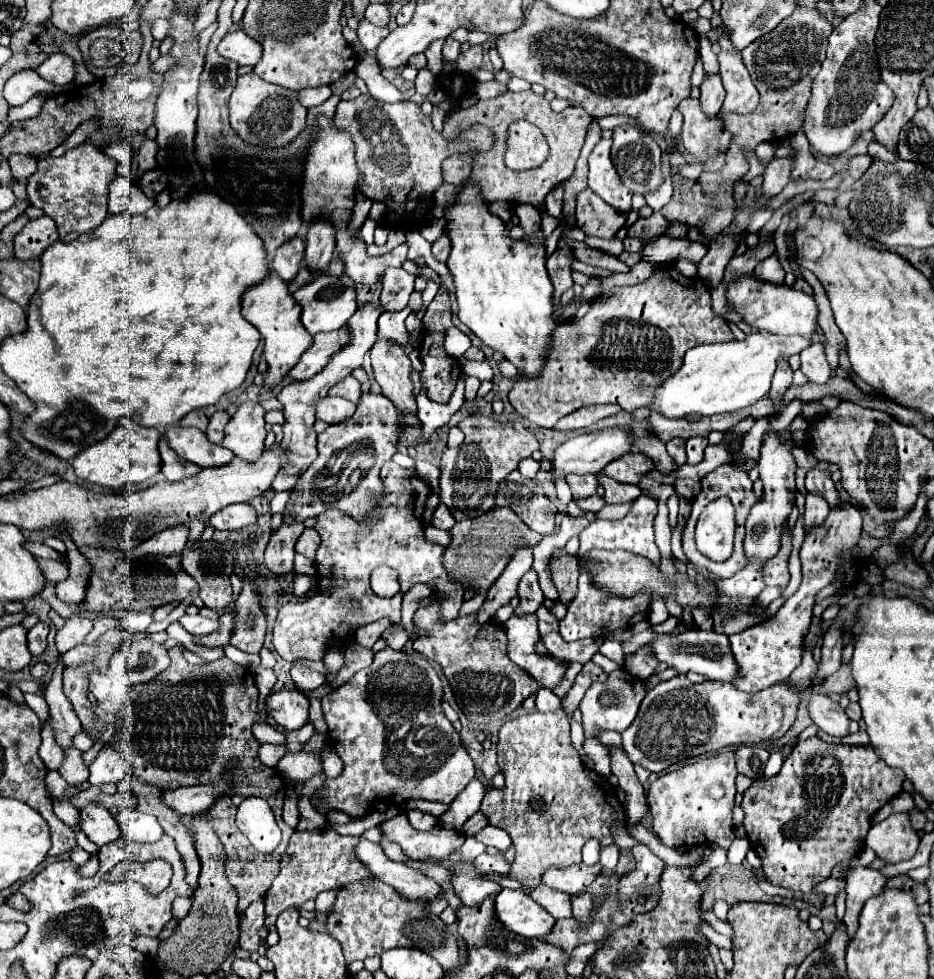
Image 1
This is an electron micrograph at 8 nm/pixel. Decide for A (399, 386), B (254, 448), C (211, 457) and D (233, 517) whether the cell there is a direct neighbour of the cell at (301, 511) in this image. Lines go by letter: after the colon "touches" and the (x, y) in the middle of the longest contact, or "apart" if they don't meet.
A: touches (390, 400)
B: apart
C: apart
D: apart

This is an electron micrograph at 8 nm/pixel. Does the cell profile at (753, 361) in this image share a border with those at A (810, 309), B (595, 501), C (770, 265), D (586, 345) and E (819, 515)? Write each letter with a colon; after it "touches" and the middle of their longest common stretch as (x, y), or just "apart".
A: touches (785, 335)
B: apart
C: apart
D: touches (682, 363)
E: apart

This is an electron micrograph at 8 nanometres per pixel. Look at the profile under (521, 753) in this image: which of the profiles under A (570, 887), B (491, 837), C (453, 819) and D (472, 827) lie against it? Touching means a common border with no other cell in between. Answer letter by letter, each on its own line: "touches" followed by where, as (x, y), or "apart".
A: touches (558, 867)
B: touches (504, 830)
C: touches (481, 800)
D: touches (484, 816)

